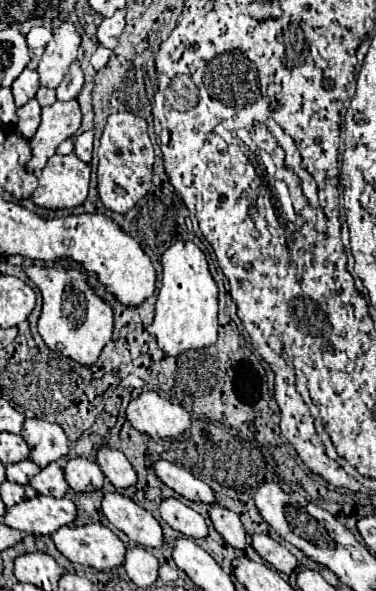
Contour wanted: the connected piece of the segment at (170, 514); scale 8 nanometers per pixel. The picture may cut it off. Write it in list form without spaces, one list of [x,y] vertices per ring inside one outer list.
[[[178,499],[162,501],[160,515],[172,529],[180,531],[182,535],[186,535],[190,539],[208,537],[208,525],[206,525],[204,517],[200,513],[196,513],[194,509],[186,507],[184,503],[180,503]]]

